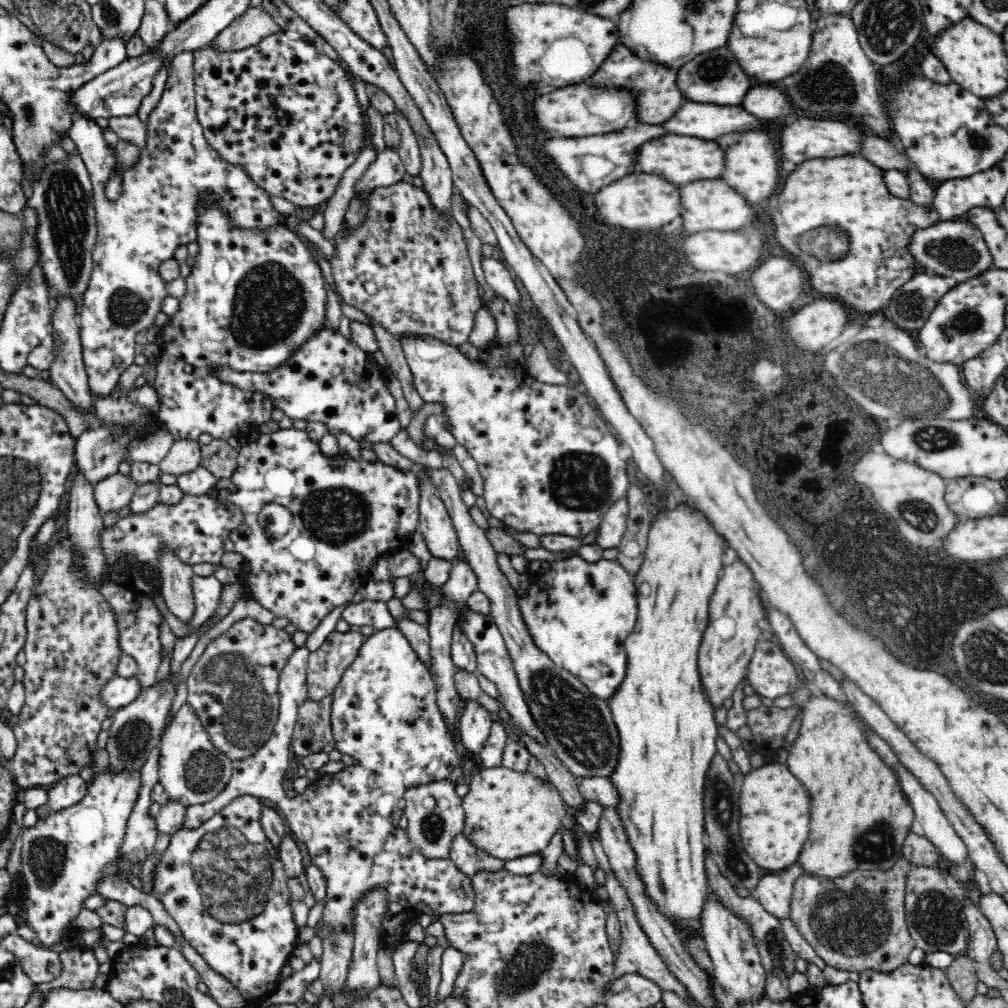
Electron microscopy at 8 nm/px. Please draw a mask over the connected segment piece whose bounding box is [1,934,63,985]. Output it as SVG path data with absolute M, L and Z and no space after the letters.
M16 934L6 935L1 945L16 955L22 970L35 985L52 982L62 974L63 964L56 951L27 942Z

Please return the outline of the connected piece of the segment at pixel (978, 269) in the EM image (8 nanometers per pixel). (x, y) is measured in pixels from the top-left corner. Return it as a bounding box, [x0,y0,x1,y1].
[907,219,992,283]

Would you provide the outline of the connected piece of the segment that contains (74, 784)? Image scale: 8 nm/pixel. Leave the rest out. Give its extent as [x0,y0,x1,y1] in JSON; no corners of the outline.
[46,775,88,812]

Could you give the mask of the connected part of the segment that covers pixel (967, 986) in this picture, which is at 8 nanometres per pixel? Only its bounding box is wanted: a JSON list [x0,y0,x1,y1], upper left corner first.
[945,953,979,1001]

